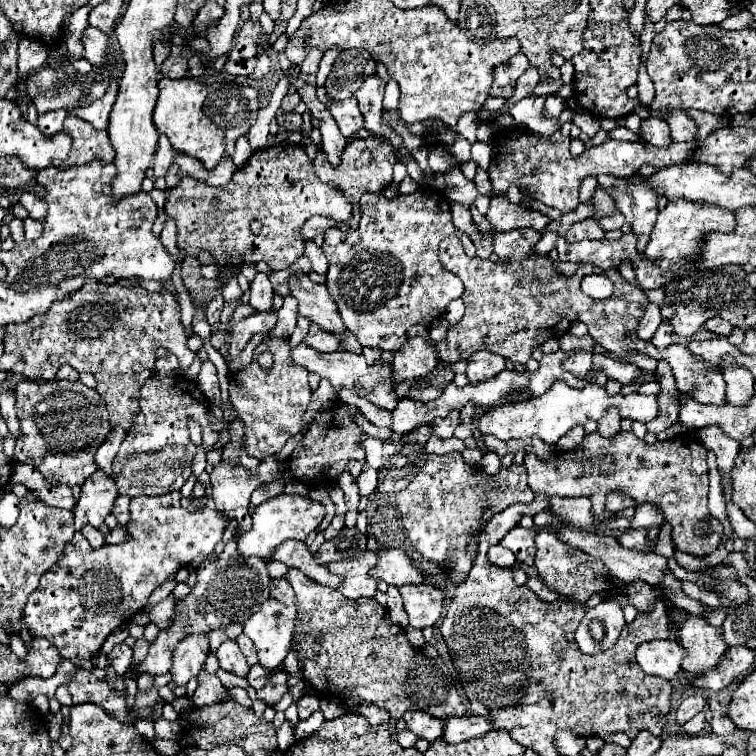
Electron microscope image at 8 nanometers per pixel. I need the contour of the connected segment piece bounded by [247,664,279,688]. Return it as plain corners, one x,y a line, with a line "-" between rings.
253,666
251,670
249,670
249,676
247,676
247,682
251,684
251,686
255,686
255,688
261,688
261,686
265,686
267,684
267,680
277,672
279,668
275,668
275,670
269,670
269,668
265,668
265,666

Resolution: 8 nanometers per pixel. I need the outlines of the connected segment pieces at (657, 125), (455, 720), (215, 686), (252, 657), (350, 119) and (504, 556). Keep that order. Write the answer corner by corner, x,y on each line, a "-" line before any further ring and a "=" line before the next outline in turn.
647,118
641,122
641,138
647,144
653,144
659,148
671,146
671,142
673,142
669,138
669,124
665,120
659,120
659,118
=
447,716
445,718
445,734
443,740
449,744
463,742
469,738
475,738
479,734
489,732
489,720
479,716
=
205,668
199,674
199,686
193,694
193,702
197,706
205,706
205,704
215,704
225,700
227,696
227,688
219,682
219,678
215,674
209,674
=
241,634
241,636
237,638
237,644
239,644
241,652
245,654
245,658
247,658
247,664
249,664
249,666
257,664
257,652
255,652
255,646
253,646
253,642
251,642
251,640
249,640
245,634
=
317,88
316,96
329,108
329,112
335,118
343,136
351,136
355,130
363,128
363,118
361,118
361,112
359,112
359,106
357,106
355,98
333,100
325,94
323,88
=
491,546
489,550
487,550
487,558
489,558
489,562
491,564
497,564
497,566
501,566
501,568
511,568
513,564
515,564
515,554
513,552
509,552
507,548
503,548
503,546

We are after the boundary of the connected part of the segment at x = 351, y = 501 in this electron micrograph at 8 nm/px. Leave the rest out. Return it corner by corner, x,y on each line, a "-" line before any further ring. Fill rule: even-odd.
341,474
339,476
339,486
343,488
345,492
345,504
347,504
347,514
345,514
345,526
355,526
355,520
357,520
357,504
359,504
359,488
353,480
353,476
349,474

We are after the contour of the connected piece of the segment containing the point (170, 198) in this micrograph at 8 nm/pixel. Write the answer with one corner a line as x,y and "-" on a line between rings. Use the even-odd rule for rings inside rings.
283,144
277,148
269,150
257,150
251,154
247,164
243,164
231,178
231,182
223,188
213,188
205,186
203,182
197,182
195,178
181,178
181,182
167,190
167,200
165,200
165,212
175,220
177,224
177,246
185,248
189,256
195,256
199,250
207,250
215,256
219,264
229,264
229,266
239,266
241,262
267,262
271,270
285,270
293,266
301,256
303,256
303,234
301,228
303,224
319,214
333,218
335,222
349,222
351,220
351,202
333,184
321,182
317,178
313,164
301,144
-
259,220
263,224
261,232
255,236
249,226
251,222

